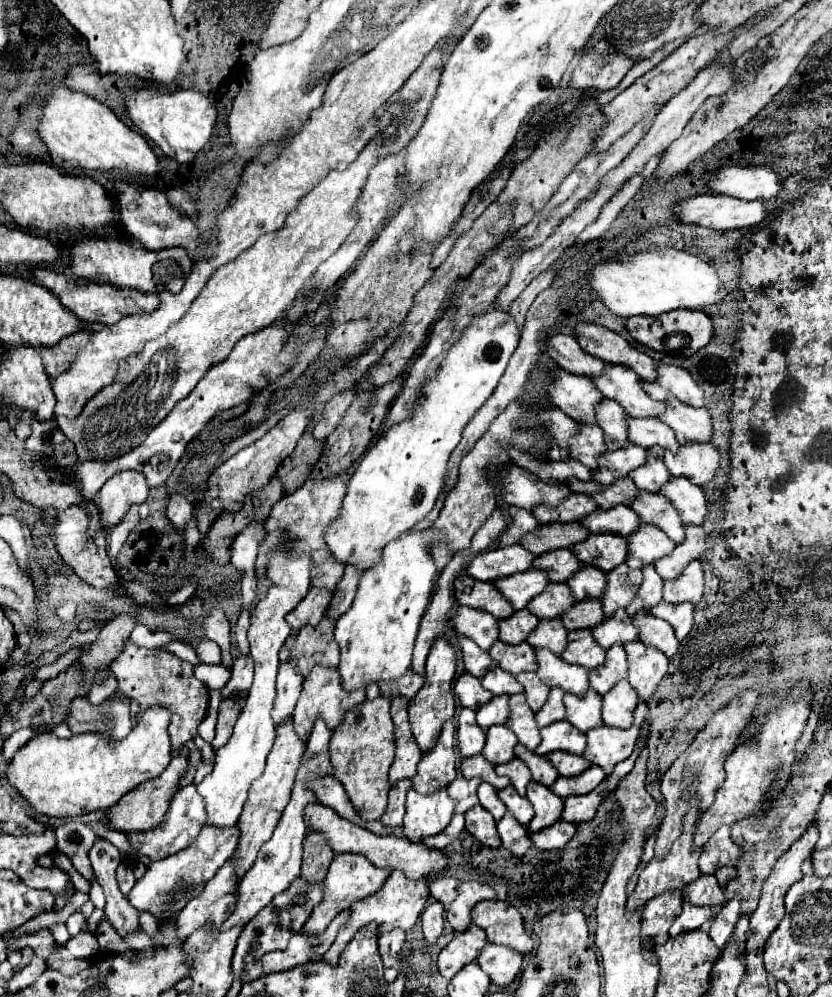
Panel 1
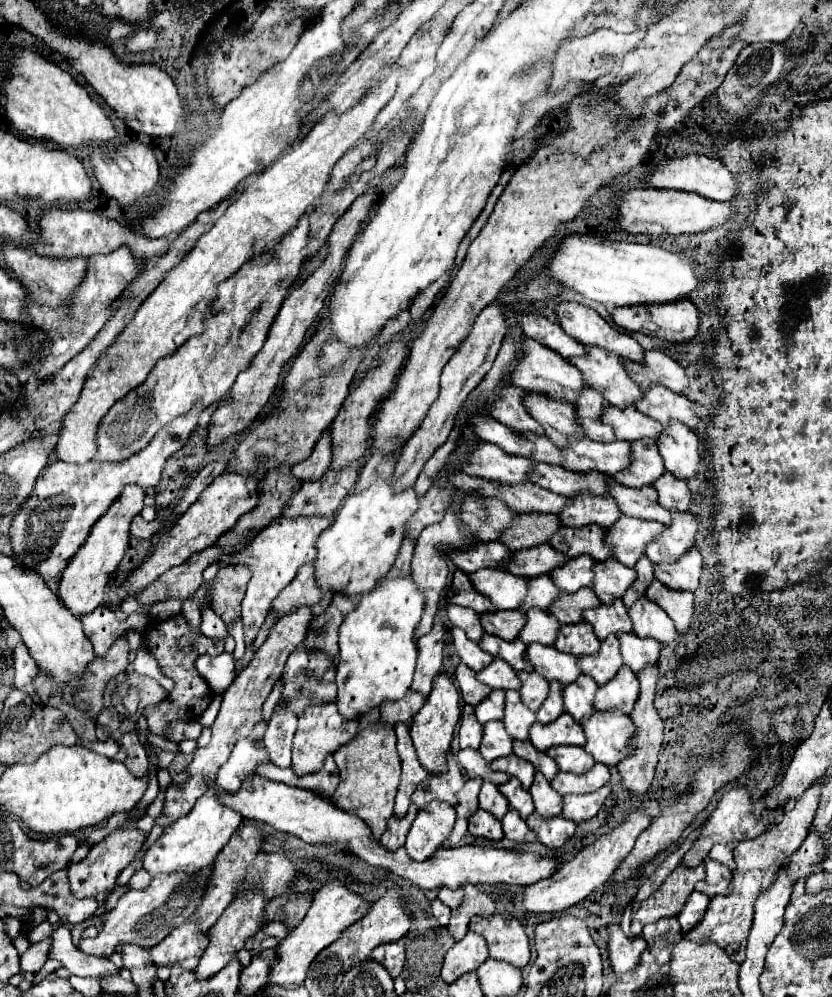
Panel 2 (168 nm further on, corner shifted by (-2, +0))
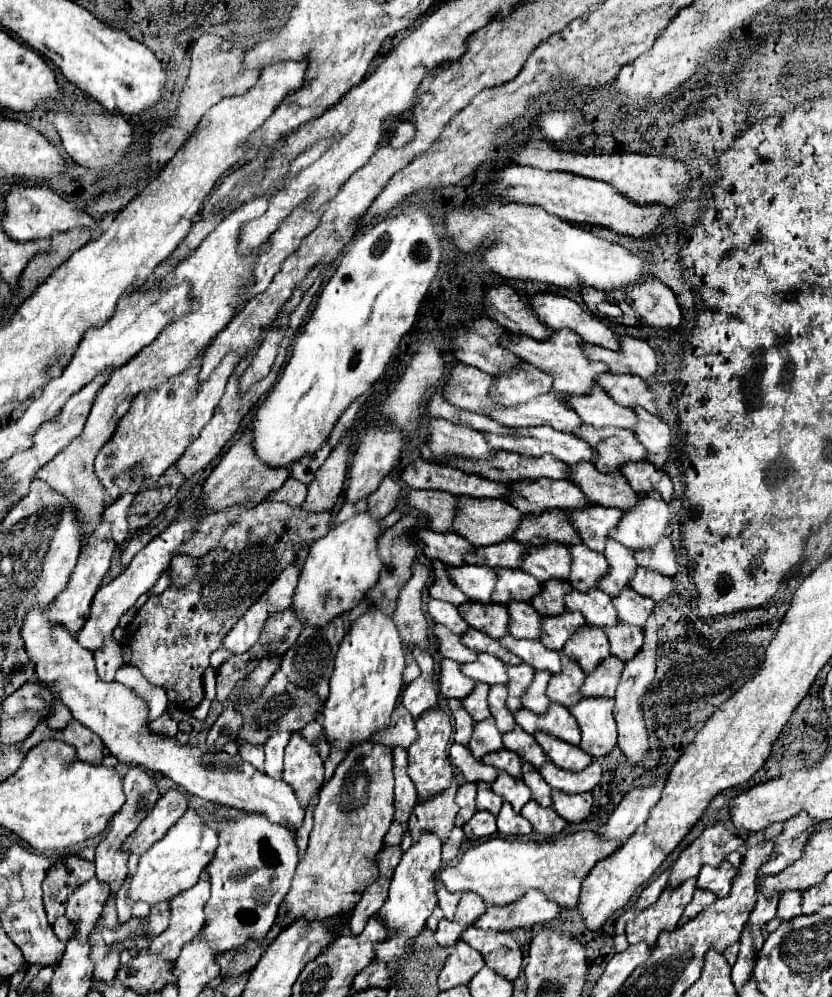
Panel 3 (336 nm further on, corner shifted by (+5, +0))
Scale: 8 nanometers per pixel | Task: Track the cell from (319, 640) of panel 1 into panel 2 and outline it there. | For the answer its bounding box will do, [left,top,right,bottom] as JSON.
[282,645,336,715]

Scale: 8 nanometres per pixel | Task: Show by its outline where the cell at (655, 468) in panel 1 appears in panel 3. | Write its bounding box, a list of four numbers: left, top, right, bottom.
[575,425,645,473]

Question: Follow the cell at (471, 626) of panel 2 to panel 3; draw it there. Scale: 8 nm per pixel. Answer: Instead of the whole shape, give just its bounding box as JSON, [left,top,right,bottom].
[427,599,469,635]

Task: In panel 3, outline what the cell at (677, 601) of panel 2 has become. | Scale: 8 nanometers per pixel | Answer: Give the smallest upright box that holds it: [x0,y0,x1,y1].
[629,569,675,601]

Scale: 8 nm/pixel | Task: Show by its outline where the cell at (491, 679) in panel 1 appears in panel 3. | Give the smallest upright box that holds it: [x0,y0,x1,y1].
[461,653,507,685]

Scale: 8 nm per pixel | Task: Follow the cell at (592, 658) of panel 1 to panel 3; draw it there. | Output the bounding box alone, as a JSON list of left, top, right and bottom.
[539,611,585,651]

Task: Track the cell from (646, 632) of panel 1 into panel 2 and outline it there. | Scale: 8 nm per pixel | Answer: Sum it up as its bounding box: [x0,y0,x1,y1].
[628,597,678,645]

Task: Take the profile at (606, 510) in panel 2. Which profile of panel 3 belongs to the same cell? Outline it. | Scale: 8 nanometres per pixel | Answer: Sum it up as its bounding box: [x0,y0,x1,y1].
[509,481,587,513]

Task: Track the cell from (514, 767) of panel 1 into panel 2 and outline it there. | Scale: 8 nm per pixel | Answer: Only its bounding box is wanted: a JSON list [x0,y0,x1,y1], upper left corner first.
[490,755,534,789]

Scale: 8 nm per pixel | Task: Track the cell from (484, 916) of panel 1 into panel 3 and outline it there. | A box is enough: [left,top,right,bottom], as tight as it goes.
[461,927,521,981]

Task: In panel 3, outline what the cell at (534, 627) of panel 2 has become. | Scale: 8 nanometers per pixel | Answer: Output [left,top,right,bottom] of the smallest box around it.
[509,601,541,639]

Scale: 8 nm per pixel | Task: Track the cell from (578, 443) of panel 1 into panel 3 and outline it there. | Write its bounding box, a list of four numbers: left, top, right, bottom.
[493,365,553,405]

